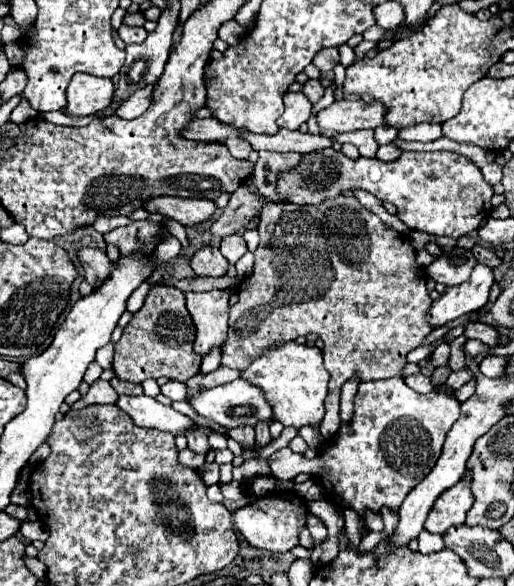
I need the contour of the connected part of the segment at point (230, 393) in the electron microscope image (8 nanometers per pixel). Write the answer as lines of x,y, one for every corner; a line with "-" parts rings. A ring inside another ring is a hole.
234,379
226,385
220,385
220,387
214,387
214,389
208,389
208,391
202,391
198,393
190,405
196,409
198,415
202,417
208,417
210,421
216,421
218,425
222,427
228,427
228,429
234,429
234,427
242,427
242,425
250,425
254,427
258,421
266,421
270,423
274,419
274,413
266,401
266,397
262,397
262,389
258,389
256,385
250,385
248,381
244,379

